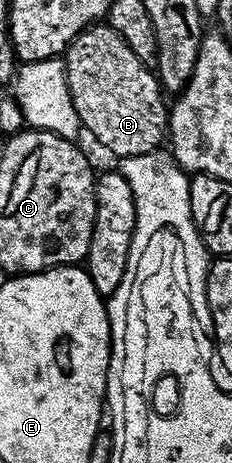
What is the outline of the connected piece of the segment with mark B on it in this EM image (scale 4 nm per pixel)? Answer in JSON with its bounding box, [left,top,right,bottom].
[63,25,169,157]

